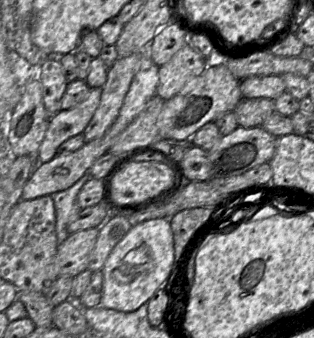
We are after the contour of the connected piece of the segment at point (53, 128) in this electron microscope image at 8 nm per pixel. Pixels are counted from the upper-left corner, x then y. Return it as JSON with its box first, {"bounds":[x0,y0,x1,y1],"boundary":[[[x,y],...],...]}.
{"bounds":[39,88,101,163],"boundary":[[[92,88],[84,101],[51,116],[39,148],[39,163],[49,162],[58,154],[62,143],[73,136],[83,134],[100,103],[101,92],[101,88]]]}

